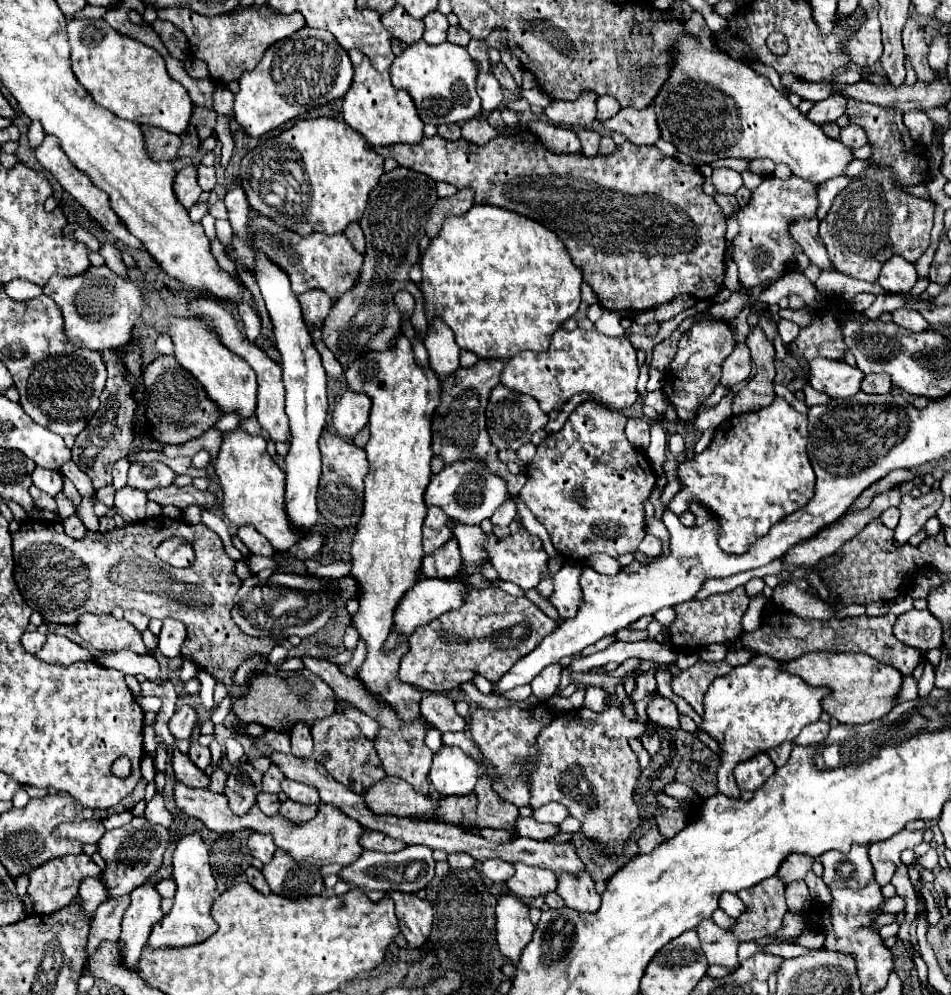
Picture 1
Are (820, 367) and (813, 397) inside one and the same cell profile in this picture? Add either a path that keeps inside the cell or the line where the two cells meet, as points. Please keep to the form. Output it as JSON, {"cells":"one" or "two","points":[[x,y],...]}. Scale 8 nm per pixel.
{"cells":"two","points":[[806,381],[808,381],[808,383],[813,388],[815,388],[815,390],[828,394],[833,401]]}

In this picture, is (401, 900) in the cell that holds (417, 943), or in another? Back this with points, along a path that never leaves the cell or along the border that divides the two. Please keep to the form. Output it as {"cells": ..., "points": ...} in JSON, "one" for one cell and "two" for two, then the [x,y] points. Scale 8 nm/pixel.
{"cells":"one","points":[[418,939]]}

